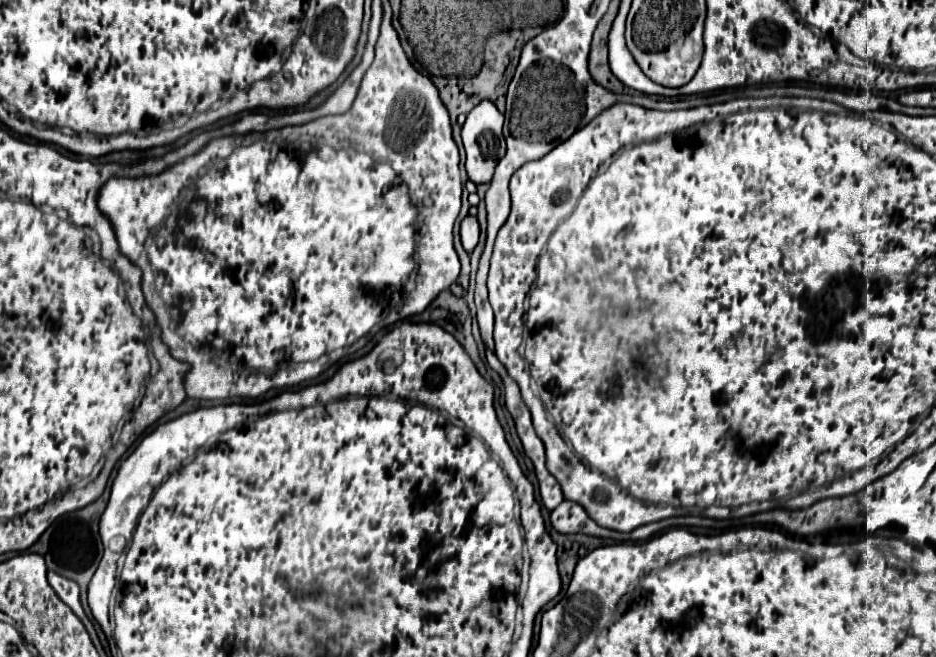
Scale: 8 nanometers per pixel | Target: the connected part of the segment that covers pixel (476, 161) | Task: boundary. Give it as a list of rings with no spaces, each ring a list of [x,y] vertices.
[[[483,100],[479,102],[469,114],[467,114],[467,122],[463,126],[463,144],[465,144],[465,152],[467,152],[467,176],[471,182],[481,184],[481,182],[491,182],[493,178],[493,170],[499,164],[499,160],[505,156],[505,138],[503,138],[503,114],[495,108],[493,102]]]

